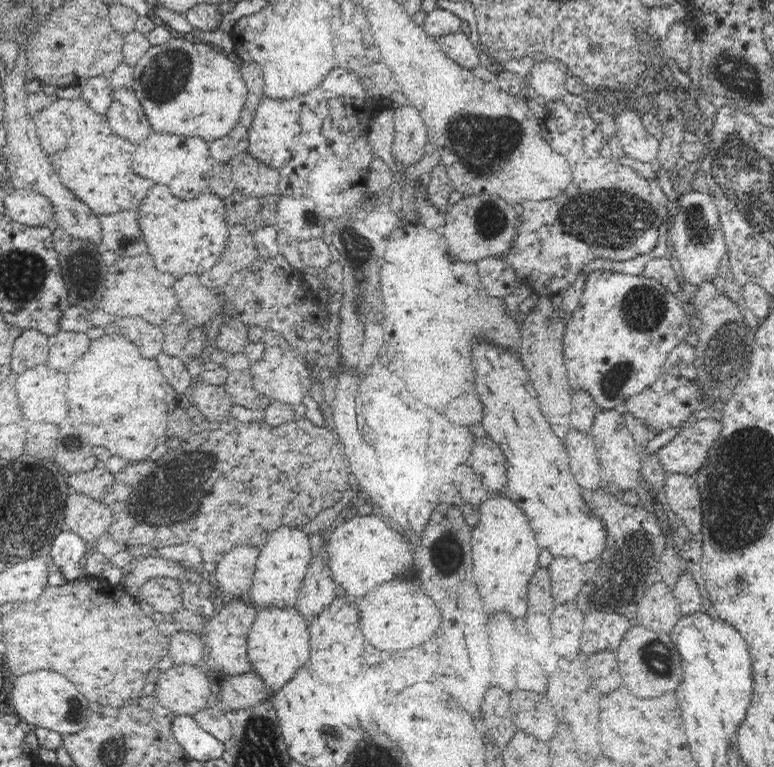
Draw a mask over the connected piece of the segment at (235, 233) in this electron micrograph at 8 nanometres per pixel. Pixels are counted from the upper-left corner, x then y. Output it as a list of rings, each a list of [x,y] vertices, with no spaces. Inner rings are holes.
[[[226,220],[226,228],[228,228],[228,238],[226,238],[224,254],[216,260],[216,264],[210,270],[198,274],[200,282],[208,288],[226,286],[238,270],[250,266],[259,257],[254,236],[244,228],[243,224],[242,226],[230,224]]]

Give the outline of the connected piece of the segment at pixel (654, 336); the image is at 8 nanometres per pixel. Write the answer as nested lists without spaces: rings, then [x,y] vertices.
[[[606,264],[594,265],[586,271],[580,302],[564,319],[563,357],[570,388],[585,390],[603,410],[623,405],[630,396],[651,387],[662,374],[668,355],[688,336],[691,326],[690,317],[676,295],[658,280],[644,274],[635,276],[612,272]]]

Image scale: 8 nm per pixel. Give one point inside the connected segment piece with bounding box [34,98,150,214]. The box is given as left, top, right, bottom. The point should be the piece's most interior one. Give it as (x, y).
(95, 164)

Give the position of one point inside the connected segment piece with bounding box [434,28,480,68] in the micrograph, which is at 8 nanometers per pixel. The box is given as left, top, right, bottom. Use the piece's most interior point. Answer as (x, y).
(456, 44)

